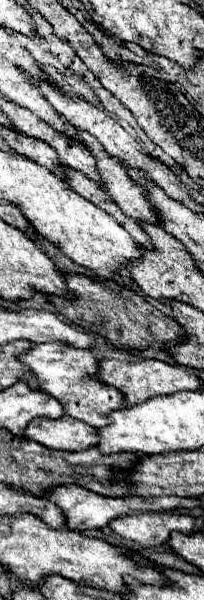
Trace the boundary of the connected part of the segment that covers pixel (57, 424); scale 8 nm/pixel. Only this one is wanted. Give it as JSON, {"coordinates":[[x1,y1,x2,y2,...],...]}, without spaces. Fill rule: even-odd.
{"coordinates":[[62,415,58,419,34,419,28,423,24,439,32,439,48,449,84,451,94,447,96,429,80,423,78,419,68,419,68,415]]}

